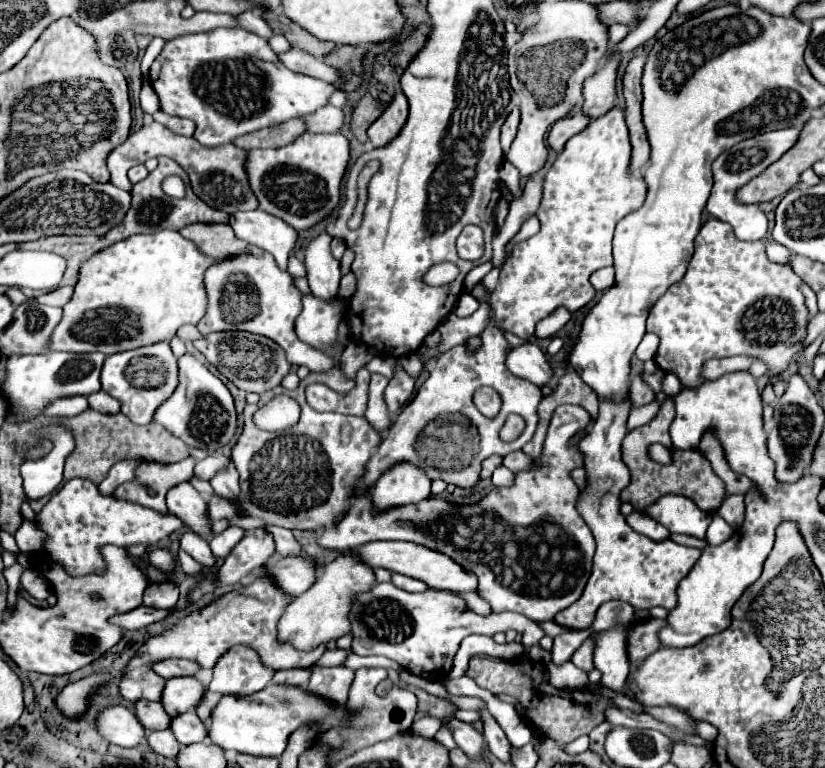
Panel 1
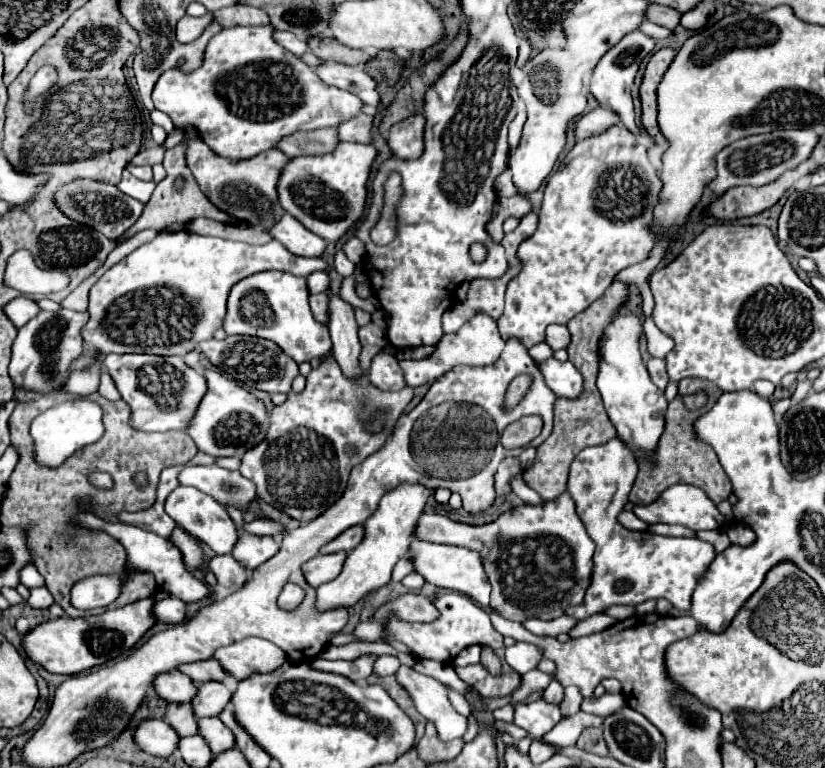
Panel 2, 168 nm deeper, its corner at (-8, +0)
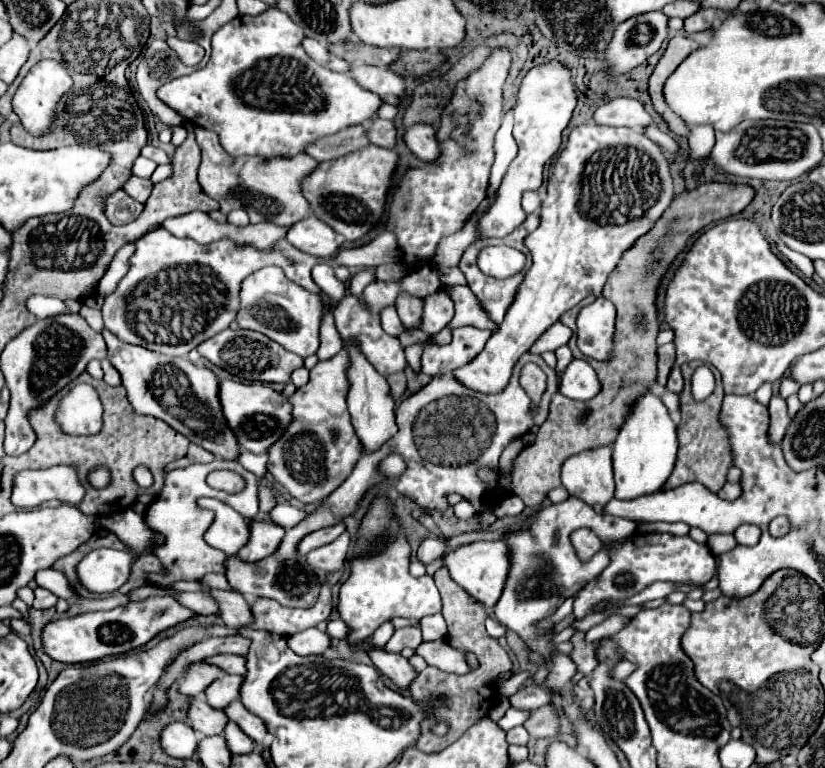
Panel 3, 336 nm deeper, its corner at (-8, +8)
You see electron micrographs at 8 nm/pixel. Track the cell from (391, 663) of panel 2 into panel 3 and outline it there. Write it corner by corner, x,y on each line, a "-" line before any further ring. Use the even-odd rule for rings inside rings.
401,627
401,629
397,629
395,635
389,639
389,643
385,645
385,649
391,651
391,653
401,653
401,649
405,649
407,645
411,647
411,643
415,643
413,649
417,649
417,645
419,645
421,641
423,641
423,639
421,639
421,629
419,629
419,627

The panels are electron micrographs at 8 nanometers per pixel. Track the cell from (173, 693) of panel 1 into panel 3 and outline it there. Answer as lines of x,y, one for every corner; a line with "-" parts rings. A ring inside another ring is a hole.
229,673
221,675
219,681
213,681
213,685
209,685
209,689
205,689
207,703
213,705
215,709
225,709
225,705
239,699
241,681
243,681
241,675
229,675

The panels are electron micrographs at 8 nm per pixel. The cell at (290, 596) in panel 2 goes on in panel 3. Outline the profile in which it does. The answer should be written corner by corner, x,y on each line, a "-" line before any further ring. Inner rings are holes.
271,555
255,563
243,563
239,557
229,557
225,567
227,567
229,585
243,595
267,597
267,599
275,599
285,607
305,607
305,609
315,605
319,597
321,581
317,579
315,569
307,563
305,557
301,561
281,561
279,557

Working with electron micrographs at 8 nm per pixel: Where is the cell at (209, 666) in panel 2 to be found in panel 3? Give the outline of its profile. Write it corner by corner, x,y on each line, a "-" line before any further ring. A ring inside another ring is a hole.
215,655
215,657
209,657
205,661
221,667
227,673
245,675
245,657
241,657
241,655

